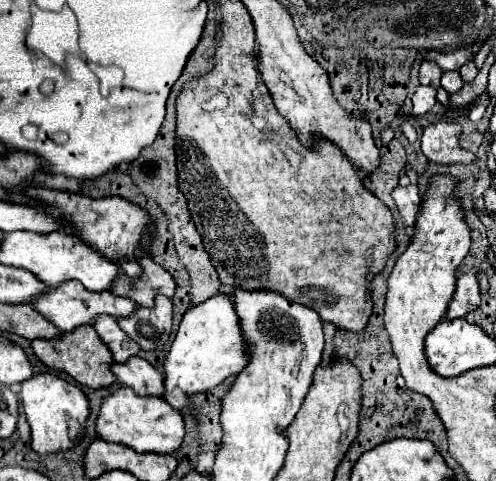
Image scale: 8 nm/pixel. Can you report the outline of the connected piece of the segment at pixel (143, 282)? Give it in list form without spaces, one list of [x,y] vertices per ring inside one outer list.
[[[140,257],[138,261],[144,269],[142,277],[132,279],[122,275],[116,281],[116,287],[112,289],[112,293],[120,297],[130,297],[142,307],[152,307],[156,295],[166,295],[172,299],[176,291],[176,281],[172,279],[172,275],[164,267],[154,263],[150,257]]]

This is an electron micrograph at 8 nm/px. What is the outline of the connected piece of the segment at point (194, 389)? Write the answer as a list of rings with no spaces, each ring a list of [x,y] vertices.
[[[218,293],[200,305],[186,311],[172,349],[164,361],[164,385],[166,391],[180,387],[186,395],[204,393],[230,375],[238,375],[248,365],[250,353],[240,329],[240,317],[236,317],[230,295]]]

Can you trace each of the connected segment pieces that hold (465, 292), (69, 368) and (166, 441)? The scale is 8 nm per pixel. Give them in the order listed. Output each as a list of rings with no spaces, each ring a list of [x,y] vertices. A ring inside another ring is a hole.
[[[464,273],[458,277],[456,281],[456,293],[450,301],[446,319],[458,319],[458,317],[466,317],[472,309],[480,307],[480,287],[478,287],[478,279],[476,273]]]
[[[88,325],[78,327],[78,329],[74,329],[72,333],[66,333],[60,339],[52,339],[52,341],[36,339],[36,341],[32,341],[32,349],[38,355],[38,359],[42,363],[46,363],[50,369],[68,373],[72,379],[76,379],[84,387],[100,389],[100,387],[110,387],[112,383],[116,383],[116,377],[110,371],[110,365],[114,363],[112,353],[104,345],[100,335],[92,327],[88,327]]]
[[[128,387],[118,389],[116,393],[104,399],[96,421],[96,429],[104,441],[132,447],[138,453],[158,453],[158,455],[176,453],[186,435],[180,411],[172,409],[160,397],[140,397]]]

